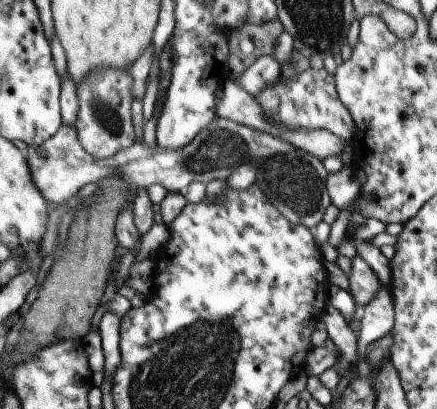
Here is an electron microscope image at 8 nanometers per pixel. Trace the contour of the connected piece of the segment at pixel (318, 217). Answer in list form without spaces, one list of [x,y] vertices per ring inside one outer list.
[[[215,118],[189,145],[176,150],[159,145],[149,149],[142,142],[137,142],[118,154],[100,160],[83,147],[76,127],[69,124],[61,124],[61,129],[41,147],[44,155],[39,153],[37,147],[31,146],[27,149],[27,156],[35,183],[48,203],[65,203],[85,185],[112,176],[130,184],[135,192],[158,183],[168,192],[183,194],[193,181],[207,185],[215,180],[227,181],[239,166],[249,162],[257,166],[257,185],[291,223],[305,224],[313,231],[323,221],[327,205],[330,204],[328,173],[321,158],[274,135],[259,133],[227,118]]]

